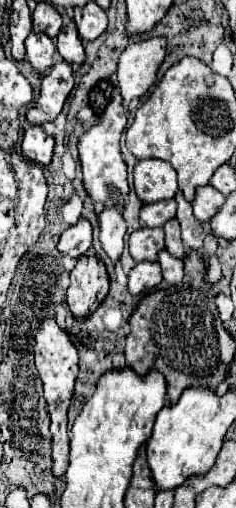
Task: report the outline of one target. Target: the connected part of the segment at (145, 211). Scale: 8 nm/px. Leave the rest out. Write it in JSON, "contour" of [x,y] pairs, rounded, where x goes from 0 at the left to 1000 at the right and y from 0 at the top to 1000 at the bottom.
{"contour":[[[742,392],[606,404],[606,411],[597,411],[597,435],[623,447],[691,447],[699,435],[716,435],[725,427],[742,427],[742,411],[750,411]]]}

